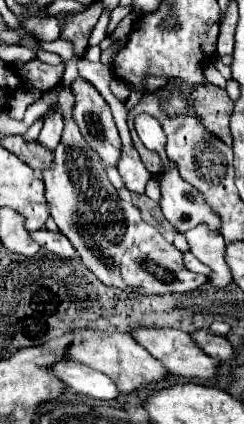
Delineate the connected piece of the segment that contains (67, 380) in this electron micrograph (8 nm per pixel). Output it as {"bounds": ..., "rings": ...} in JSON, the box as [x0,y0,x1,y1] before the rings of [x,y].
{"bounds":[50,361,120,399],"rings":[[[58,361],[50,367],[50,371],[72,393],[88,395],[94,399],[114,399],[120,393],[118,387],[104,373],[76,361]]]}

